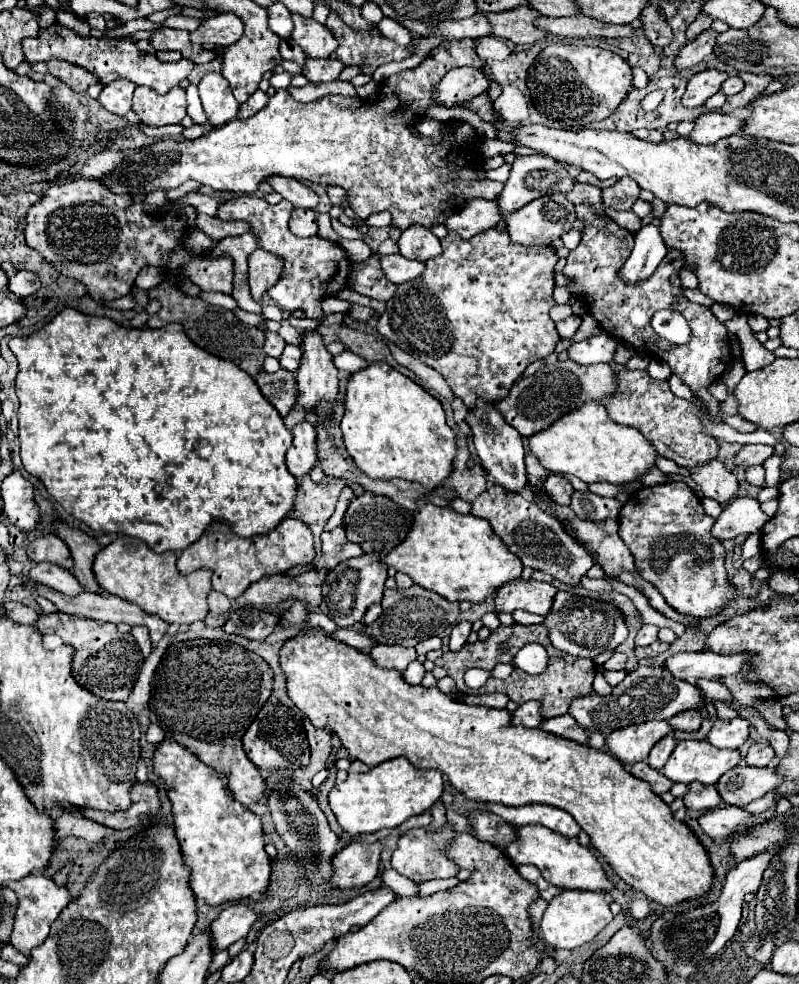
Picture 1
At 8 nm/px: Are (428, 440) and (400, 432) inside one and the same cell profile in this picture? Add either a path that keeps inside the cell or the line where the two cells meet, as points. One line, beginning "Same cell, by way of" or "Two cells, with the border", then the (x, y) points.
Same cell, by way of (414, 433)

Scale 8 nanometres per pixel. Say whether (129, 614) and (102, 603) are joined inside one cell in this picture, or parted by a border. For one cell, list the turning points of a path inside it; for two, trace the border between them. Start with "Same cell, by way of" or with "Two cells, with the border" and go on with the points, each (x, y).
Same cell, by way of (117, 606)

